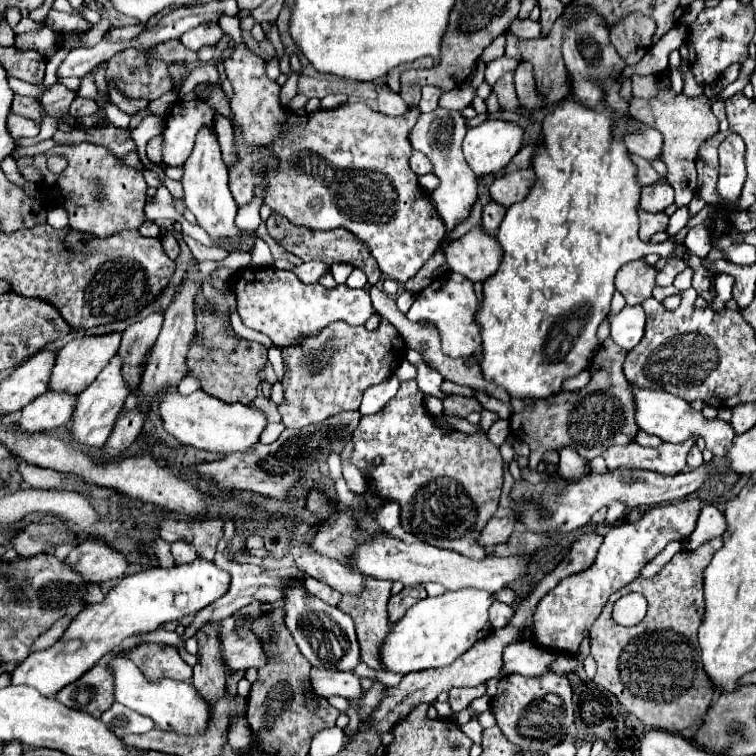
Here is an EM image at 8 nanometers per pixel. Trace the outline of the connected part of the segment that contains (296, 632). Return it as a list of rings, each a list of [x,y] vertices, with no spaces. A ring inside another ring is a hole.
[[[295,584],[287,590],[285,596],[285,624],[293,634],[301,654],[309,660],[313,668],[353,672],[353,668],[361,662],[359,658],[359,640],[355,634],[355,624],[349,614],[341,612],[335,606],[321,602],[319,598],[307,594],[301,584]]]

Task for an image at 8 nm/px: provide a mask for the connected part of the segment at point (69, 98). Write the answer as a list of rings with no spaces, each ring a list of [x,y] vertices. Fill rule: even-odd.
[[[53,84],[43,96],[41,96],[41,106],[45,110],[45,114],[53,116],[53,118],[61,118],[65,114],[69,114],[69,106],[75,100],[75,92],[69,90],[63,84]]]

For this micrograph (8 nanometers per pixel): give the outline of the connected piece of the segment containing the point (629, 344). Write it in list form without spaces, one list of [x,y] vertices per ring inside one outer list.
[[[639,304],[625,306],[617,316],[611,316],[611,338],[625,350],[635,348],[645,330],[645,312]]]

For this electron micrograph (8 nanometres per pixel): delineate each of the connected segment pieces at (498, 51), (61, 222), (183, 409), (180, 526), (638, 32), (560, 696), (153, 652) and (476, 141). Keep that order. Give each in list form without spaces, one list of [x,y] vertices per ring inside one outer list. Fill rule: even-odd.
[[[499,36],[499,38],[495,38],[495,42],[491,42],[487,48],[485,48],[485,52],[483,52],[483,60],[485,62],[491,62],[491,60],[497,60],[497,58],[501,58],[505,54],[505,36]]]
[[[53,206],[47,214],[47,224],[53,228],[65,228],[69,224],[67,210],[63,210],[61,206]]]
[[[197,390],[189,396],[183,396],[179,392],[175,394],[165,394],[161,404],[161,418],[165,424],[165,430],[173,434],[181,444],[195,446],[201,450],[209,452],[219,452],[219,454],[237,454],[251,450],[255,444],[259,444],[263,430],[267,428],[267,418],[263,410],[245,406],[239,402],[227,404],[219,398],[211,398],[203,390]]]
[[[171,518],[161,522],[161,538],[165,542],[185,540],[197,548],[199,558],[213,562],[217,544],[223,538],[223,520],[203,520],[203,522],[173,522]]]
[[[633,14],[627,16],[619,26],[611,28],[611,44],[625,60],[625,64],[633,66],[651,48],[653,32],[655,32],[655,22],[651,18]]]
[[[549,672],[541,678],[525,678],[521,674],[509,674],[499,680],[497,698],[491,702],[491,710],[497,718],[497,726],[521,750],[551,750],[559,744],[559,738],[575,722],[573,714],[573,690],[567,676]]]
[[[139,644],[127,650],[127,658],[131,658],[139,670],[143,670],[145,678],[173,678],[173,680],[191,680],[191,666],[179,656],[175,646],[169,644]]]
[[[485,120],[483,124],[469,128],[463,140],[463,154],[475,174],[497,172],[511,162],[511,158],[523,146],[525,130],[505,120]]]

